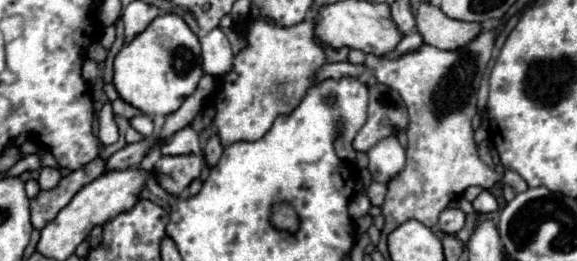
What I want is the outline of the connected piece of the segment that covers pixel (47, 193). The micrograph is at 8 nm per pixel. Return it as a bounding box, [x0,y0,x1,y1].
[30,158,104,230]

